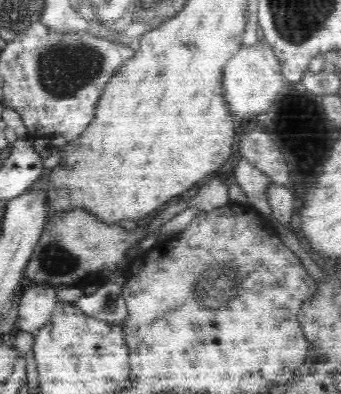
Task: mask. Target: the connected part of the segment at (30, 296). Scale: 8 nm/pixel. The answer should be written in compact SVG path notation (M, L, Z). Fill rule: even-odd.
M47 282L26 285L18 306L18 328L34 332L45 325L59 302L57 291L55 286Z

